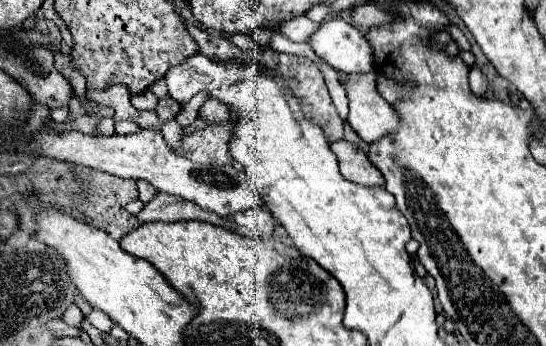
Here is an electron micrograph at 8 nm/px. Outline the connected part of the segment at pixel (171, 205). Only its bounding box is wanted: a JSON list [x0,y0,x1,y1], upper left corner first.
[135,194,229,228]

